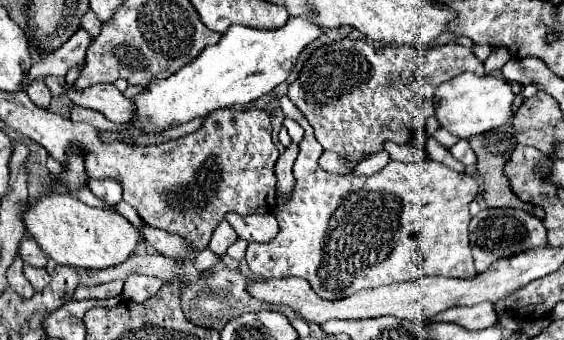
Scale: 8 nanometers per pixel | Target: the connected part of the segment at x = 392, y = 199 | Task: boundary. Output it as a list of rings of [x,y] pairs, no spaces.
[[[286,95],[280,99],[280,107],[284,115],[298,121],[306,133],[298,145],[300,151],[294,161],[294,193],[290,203],[274,213],[280,225],[278,235],[270,243],[248,243],[246,261],[254,275],[264,279],[302,277],[322,299],[344,299],[364,289],[414,281],[428,275],[476,277],[468,243],[468,205],[478,193],[478,183],[474,177],[468,173],[456,173],[430,159],[422,163],[390,161],[384,169],[368,177],[328,175],[318,165],[322,145],[316,141],[306,117]]]

